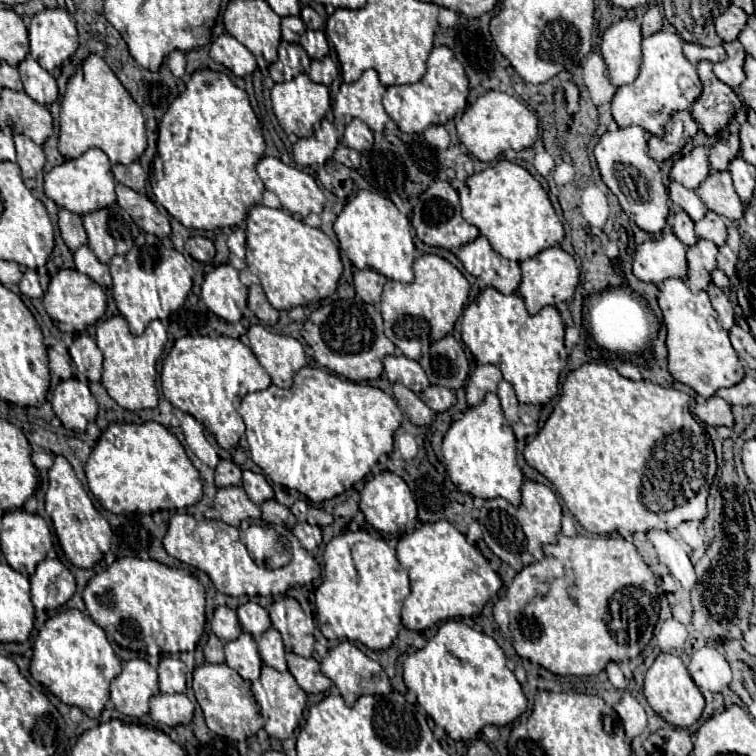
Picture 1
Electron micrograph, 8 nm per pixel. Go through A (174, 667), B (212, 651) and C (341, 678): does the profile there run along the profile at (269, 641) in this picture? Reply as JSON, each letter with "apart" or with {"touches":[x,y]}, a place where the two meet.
{"A":"apart","B":"apart","C":"apart"}

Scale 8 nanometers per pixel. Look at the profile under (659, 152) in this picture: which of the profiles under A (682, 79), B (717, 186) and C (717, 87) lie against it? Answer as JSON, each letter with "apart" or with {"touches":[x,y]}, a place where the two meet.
{"A":{"touches":[666,121]},"B":"apart","C":{"touches":[694,119]}}

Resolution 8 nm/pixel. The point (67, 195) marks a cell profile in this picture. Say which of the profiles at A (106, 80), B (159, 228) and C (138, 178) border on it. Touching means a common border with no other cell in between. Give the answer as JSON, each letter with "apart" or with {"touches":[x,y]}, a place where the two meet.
{"A":{"touches":[88,149]},"B":{"touches":[115,193]},"C":{"touches":[113,174]}}

